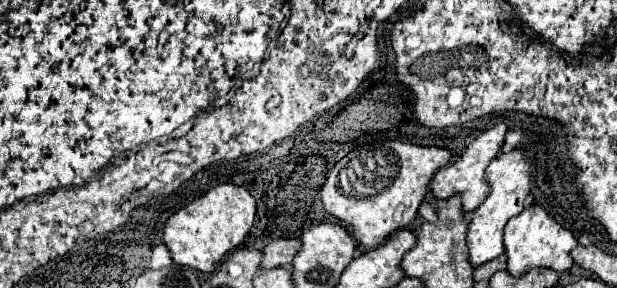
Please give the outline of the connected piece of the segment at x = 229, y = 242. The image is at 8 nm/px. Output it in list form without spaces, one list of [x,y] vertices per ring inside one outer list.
[[[219,184],[205,196],[197,198],[189,206],[175,212],[163,230],[163,242],[171,252],[171,258],[179,266],[187,266],[199,272],[215,272],[221,258],[235,250],[249,234],[255,220],[255,198],[235,184]]]

